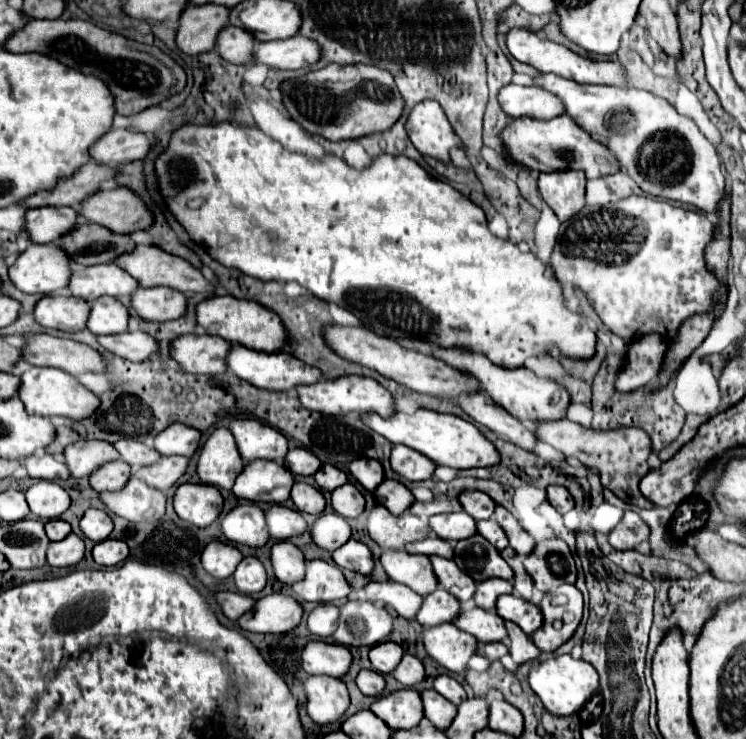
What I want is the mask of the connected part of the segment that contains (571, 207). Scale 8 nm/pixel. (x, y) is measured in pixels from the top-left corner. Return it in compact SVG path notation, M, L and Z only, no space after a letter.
M580 170L552 172L538 176L538 188L544 202L554 210L560 222L572 218L584 208L586 176Z

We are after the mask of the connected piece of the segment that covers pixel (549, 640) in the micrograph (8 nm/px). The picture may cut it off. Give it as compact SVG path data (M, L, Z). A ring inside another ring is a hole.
M560 586L560 592L574 596L570 600L570 604L552 606L552 604L548 604L548 598L540 604L542 614L544 614L544 626L540 630L536 630L536 634L532 634L532 640L542 652L554 652L566 640L570 640L582 620L582 608L578 606L580 598L582 598L582 594L578 594L580 590L576 586Z

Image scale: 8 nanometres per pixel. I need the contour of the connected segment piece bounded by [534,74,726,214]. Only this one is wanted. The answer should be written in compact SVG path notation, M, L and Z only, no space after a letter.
M540 74L534 80L536 86L558 94L558 98L566 106L566 114L576 120L578 126L588 130L598 142L608 146L618 158L622 170L630 174L630 178L650 196L678 200L682 204L696 206L704 212L718 212L720 202L726 198L726 174L722 170L720 156L716 148L708 142L708 138L700 132L694 120L676 112L666 100L640 90L640 88L618 88L618 86L594 86L594 84L578 84L574 80L564 80L554 74Z

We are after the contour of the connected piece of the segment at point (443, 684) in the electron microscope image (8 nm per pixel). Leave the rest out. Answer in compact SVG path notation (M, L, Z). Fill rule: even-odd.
M438 676L434 680L434 690L440 692L444 698L448 698L452 704L460 704L466 700L466 692L462 688L462 684L458 684L454 678L450 676Z

